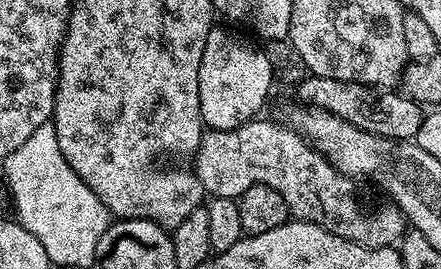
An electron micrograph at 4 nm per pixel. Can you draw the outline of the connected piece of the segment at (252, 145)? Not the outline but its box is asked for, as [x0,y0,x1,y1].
[194,118,406,248]

